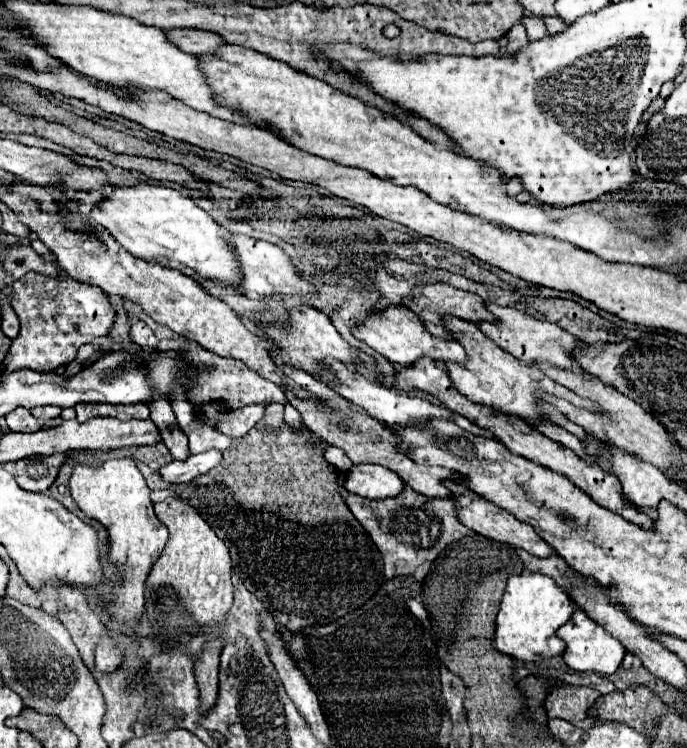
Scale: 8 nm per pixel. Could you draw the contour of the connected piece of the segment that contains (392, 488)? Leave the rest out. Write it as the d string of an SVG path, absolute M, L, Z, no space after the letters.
M354 464L348 470L344 488L352 494L364 498L388 498L402 492L404 482L400 482L398 474L376 464Z

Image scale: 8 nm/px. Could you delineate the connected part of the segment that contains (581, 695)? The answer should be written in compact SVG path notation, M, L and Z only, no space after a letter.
M562 684L548 692L544 708L550 718L560 718L582 730L588 730L596 724L596 720L588 716L588 708L598 700L598 696L600 692L592 688Z

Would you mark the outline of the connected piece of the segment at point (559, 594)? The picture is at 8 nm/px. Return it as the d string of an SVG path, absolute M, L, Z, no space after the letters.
M524 572L520 576L510 576L500 608L496 614L494 648L516 660L536 662L552 658L564 652L564 642L556 636L556 630L570 620L574 612L570 596L548 576Z

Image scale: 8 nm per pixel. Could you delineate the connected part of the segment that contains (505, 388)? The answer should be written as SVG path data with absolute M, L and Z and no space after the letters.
M444 316L444 328L452 334L454 340L458 340L464 346L464 350L468 350L468 366L452 366L452 362L448 362L446 370L448 370L452 386L456 386L456 390L460 394L464 394L466 398L470 398L472 402L496 408L496 410L506 412L506 414L520 416L524 420L526 418L544 420L544 416L538 410L538 398L536 398L536 392L544 390L544 392L554 394L558 398L566 398L574 406L594 408L592 402L588 402L586 398L580 398L578 394L572 394L572 390L552 382L542 370L526 366L520 360L516 360L512 354L504 352L490 338L486 338L476 326L472 326L472 322L452 318L452 316Z

